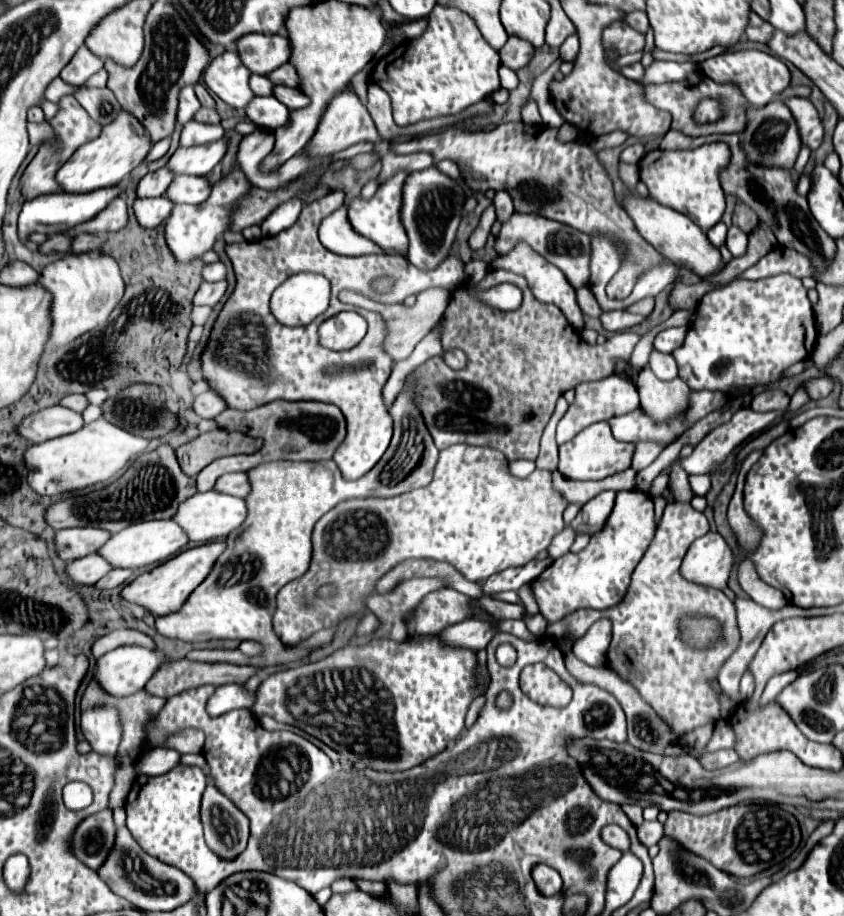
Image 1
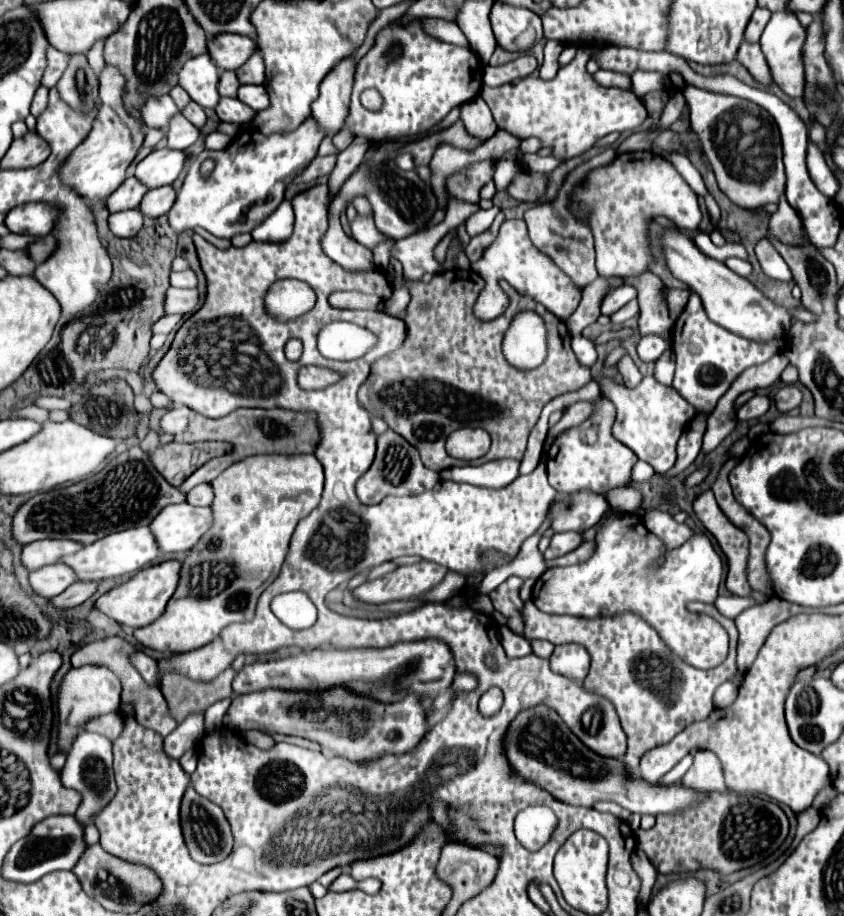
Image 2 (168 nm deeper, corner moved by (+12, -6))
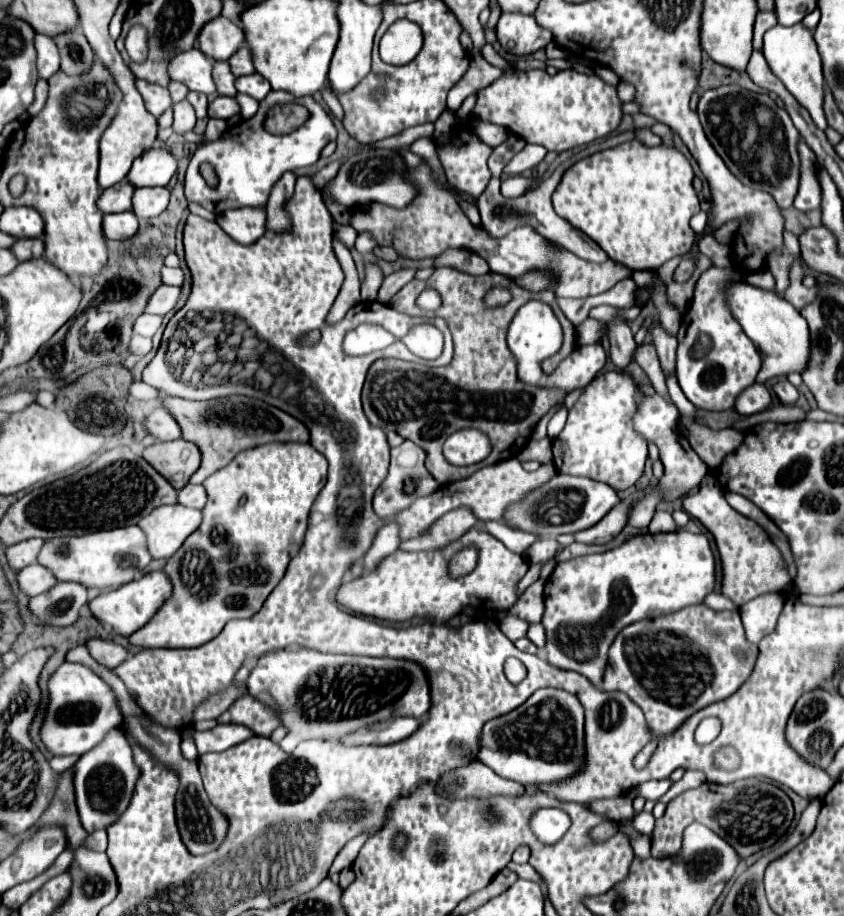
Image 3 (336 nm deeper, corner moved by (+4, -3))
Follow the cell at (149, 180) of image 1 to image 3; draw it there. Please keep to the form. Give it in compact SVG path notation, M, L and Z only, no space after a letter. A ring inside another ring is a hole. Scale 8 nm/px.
M124 179L124 181L104 189L102 195L98 197L96 205L102 213L130 211L132 209L132 193L134 193L134 187Z

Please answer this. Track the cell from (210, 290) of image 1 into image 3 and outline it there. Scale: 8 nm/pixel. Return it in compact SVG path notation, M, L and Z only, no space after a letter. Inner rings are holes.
M160 285L148 299L148 305L144 313L156 313L156 315L166 315L170 309L176 309L180 299L180 287L170 287L170 285Z

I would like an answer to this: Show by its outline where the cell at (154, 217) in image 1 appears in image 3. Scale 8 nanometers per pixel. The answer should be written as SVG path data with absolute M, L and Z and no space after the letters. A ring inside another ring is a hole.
M132 211L104 215L104 237L124 241L138 231L138 219Z

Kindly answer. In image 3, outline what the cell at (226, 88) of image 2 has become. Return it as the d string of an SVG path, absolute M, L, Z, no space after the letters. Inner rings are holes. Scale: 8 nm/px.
M214 61L212 77L214 77L214 83L216 83L216 91L220 95L236 95L236 89L234 89L236 77L232 75L230 65L226 61Z

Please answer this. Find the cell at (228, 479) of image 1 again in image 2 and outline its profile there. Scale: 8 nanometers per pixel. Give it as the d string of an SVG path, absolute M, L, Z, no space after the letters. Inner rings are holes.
M200 484L188 492L188 502L192 506L210 506L212 504L212 486Z

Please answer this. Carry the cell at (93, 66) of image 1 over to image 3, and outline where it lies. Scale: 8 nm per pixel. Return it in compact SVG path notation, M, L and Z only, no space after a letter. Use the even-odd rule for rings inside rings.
M36 35L36 53L38 53L38 75L42 79L48 79L50 75L54 75L60 69L60 55L58 55L58 47L54 45L54 41L50 37L44 35Z

